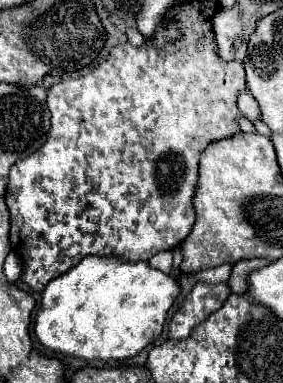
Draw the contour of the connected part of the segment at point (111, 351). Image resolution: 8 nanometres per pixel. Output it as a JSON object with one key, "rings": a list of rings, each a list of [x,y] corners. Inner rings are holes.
{"rings":[[[88,256],[78,266],[62,274],[58,280],[50,282],[46,290],[42,292],[42,304],[36,314],[34,334],[38,342],[56,354],[82,358],[82,360],[128,360],[142,352],[150,342],[154,342],[162,328],[164,320],[168,316],[168,310],[172,308],[180,288],[176,280],[160,270],[154,270],[148,266],[148,262],[136,262],[128,264],[118,258],[98,258]]]}

